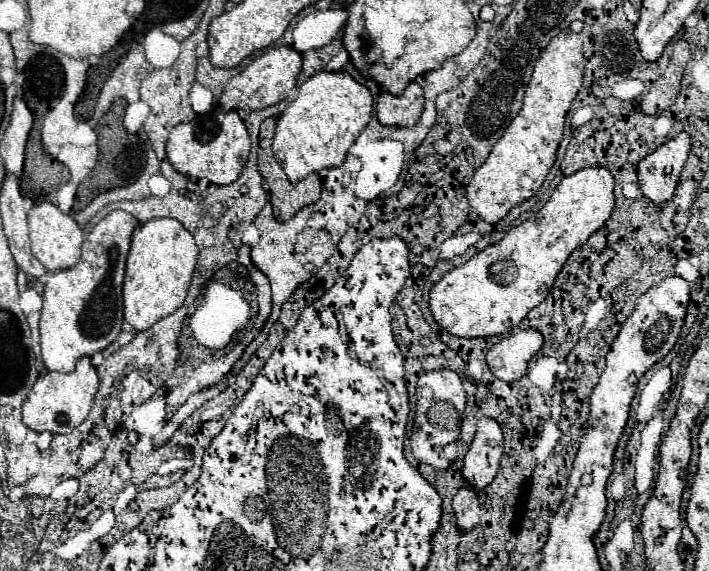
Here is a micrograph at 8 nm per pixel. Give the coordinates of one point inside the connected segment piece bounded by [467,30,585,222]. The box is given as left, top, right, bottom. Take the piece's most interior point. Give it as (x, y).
(520, 161)

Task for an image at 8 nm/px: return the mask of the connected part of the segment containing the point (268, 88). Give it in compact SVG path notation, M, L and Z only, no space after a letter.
M273 46L267 52L259 54L245 70L241 70L237 76L233 76L223 94L221 94L221 106L225 110L261 110L271 104L277 104L289 96L289 92L295 88L295 76L301 70L301 54L293 50L291 46Z

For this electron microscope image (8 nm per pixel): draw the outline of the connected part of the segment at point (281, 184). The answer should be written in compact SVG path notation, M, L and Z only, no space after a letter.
M267 118L261 122L261 132L259 132L259 172L265 180L265 184L269 186L269 194L271 194L271 204L273 204L273 214L277 220L289 220L291 216L295 216L303 206L311 206L315 204L319 198L321 198L321 178L319 174L311 174L299 182L291 182L281 164L275 160L273 152L271 152L271 140L273 140L273 134L275 134L275 124L277 124L277 118Z

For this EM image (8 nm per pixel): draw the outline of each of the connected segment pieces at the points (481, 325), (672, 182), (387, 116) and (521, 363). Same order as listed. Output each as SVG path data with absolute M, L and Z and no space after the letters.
M587 166L579 172L573 172L561 180L553 190L545 206L531 216L527 222L511 228L507 236L495 244L489 244L485 250L475 254L469 262L447 272L429 292L429 306L437 324L441 324L449 334L461 338L483 338L509 332L519 326L519 322L529 314L529 310L541 304L555 282L563 262L576 248L587 242L595 230L599 230L613 212L613 186L615 180L611 172L603 166Z
M679 132L651 154L643 156L637 164L639 188L645 198L661 204L675 192L679 174L691 152L691 138L687 132Z
M411 80L403 94L381 94L377 98L377 118L385 126L415 126L423 114L423 88Z
M521 330L497 344L487 352L487 364L497 378L515 382L527 372L529 360L541 350L543 334L539 330Z

